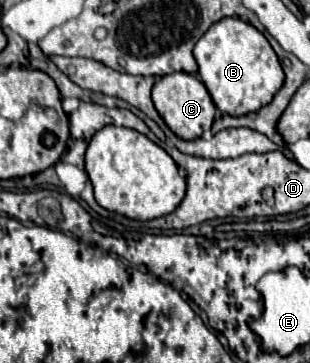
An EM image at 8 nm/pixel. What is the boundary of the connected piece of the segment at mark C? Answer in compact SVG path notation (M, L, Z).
M171 73L161 77L153 85L153 103L167 127L181 139L197 139L203 135L203 131L211 129L213 125L213 115L215 115L215 105L213 99L203 85L203 81L197 75L191 73Z

